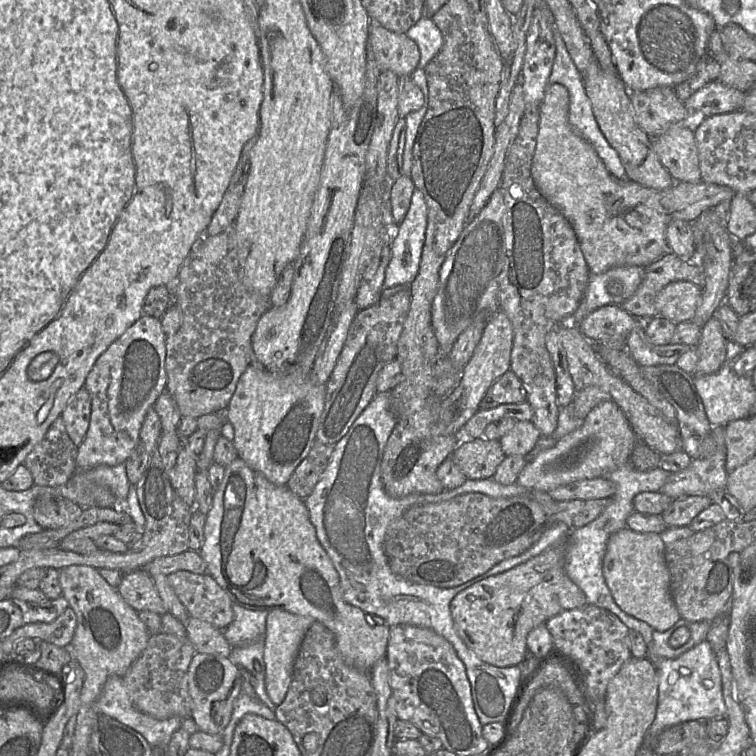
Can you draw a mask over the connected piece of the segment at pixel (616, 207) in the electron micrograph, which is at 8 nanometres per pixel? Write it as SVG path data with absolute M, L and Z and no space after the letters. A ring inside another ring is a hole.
M552 83L546 89L539 105L540 119L531 173L534 183L543 197L571 224L591 274L603 274L619 266L647 267L669 250L666 229L675 220L694 222L704 211L713 209L723 200L731 200L735 191L724 185L699 181L676 181L663 190L643 186L629 179L618 179L606 168L593 146L570 125L569 92L560 83Z

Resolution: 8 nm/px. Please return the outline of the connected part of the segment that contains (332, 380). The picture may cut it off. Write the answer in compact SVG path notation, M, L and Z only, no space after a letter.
M400 285L387 290L384 289L377 303L359 310L356 315L349 328L337 364L326 383L325 406L320 418L316 444L335 444L341 440L374 397L380 393L376 387L378 375L384 366L396 360L398 340L410 307L411 295L408 288L410 286Z

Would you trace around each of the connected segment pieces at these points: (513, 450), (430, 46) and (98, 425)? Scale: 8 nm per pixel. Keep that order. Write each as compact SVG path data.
M517 421L515 426L499 439L501 448L506 456L532 453L540 433L533 421Z
M424 15L406 34L418 46L420 52L418 68L424 70L443 45L442 33L432 18Z
M141 316L99 356L88 374L84 388L91 397L90 424L83 442L77 447L77 471L101 465L116 466L125 461L140 444L140 430L149 408L166 391L166 335L159 318Z

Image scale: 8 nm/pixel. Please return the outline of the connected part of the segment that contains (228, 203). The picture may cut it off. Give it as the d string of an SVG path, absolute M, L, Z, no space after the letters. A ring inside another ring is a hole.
M256 137L244 147L230 186L225 192L220 205L213 213L205 230L205 236L215 236L230 229L237 218L249 172L249 152L255 141Z

